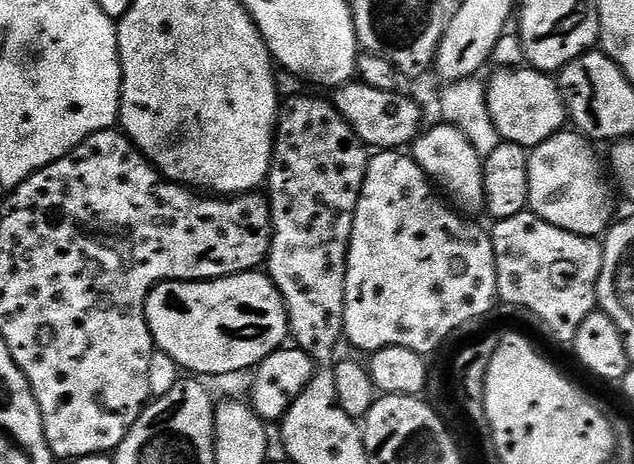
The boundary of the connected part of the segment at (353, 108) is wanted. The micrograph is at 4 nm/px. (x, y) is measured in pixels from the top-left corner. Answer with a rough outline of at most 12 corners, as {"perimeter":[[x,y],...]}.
{"perimeter":[[337,86],[332,100],[363,145],[398,151],[424,129],[400,92]]}

